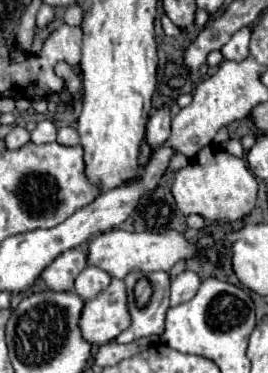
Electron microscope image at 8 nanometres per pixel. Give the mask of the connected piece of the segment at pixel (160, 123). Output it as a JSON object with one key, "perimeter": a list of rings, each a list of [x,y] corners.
{"perimeter":[[[163,104],[147,122],[147,142],[151,146],[159,146],[169,138],[169,126],[171,126],[171,116],[169,116],[169,104]]]}

